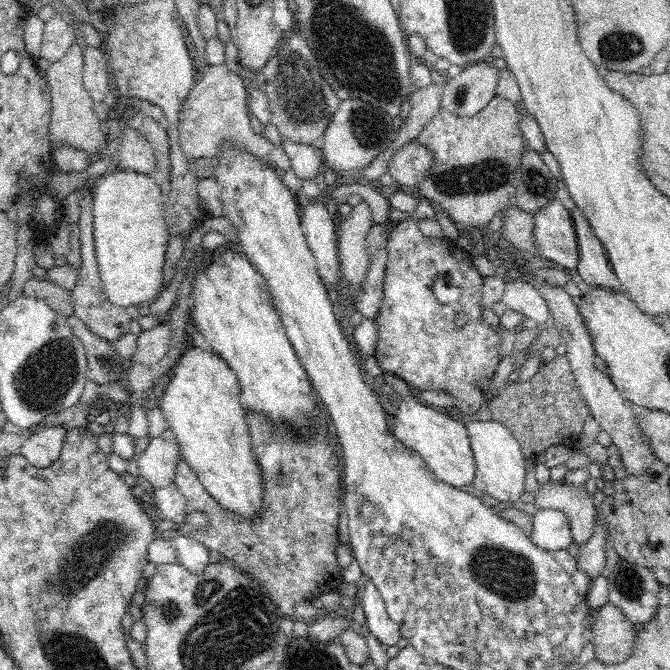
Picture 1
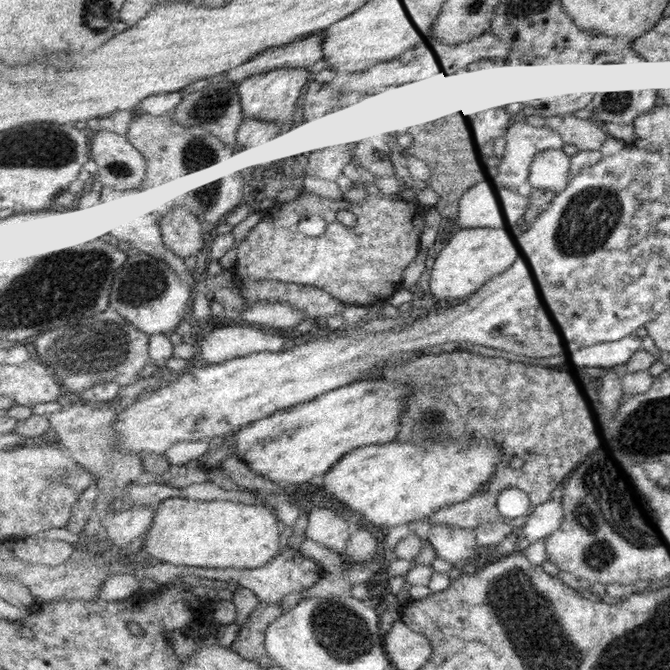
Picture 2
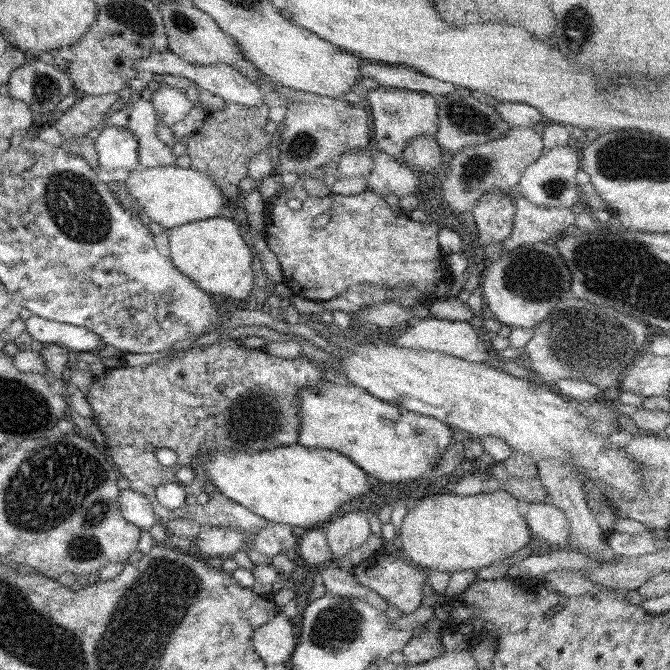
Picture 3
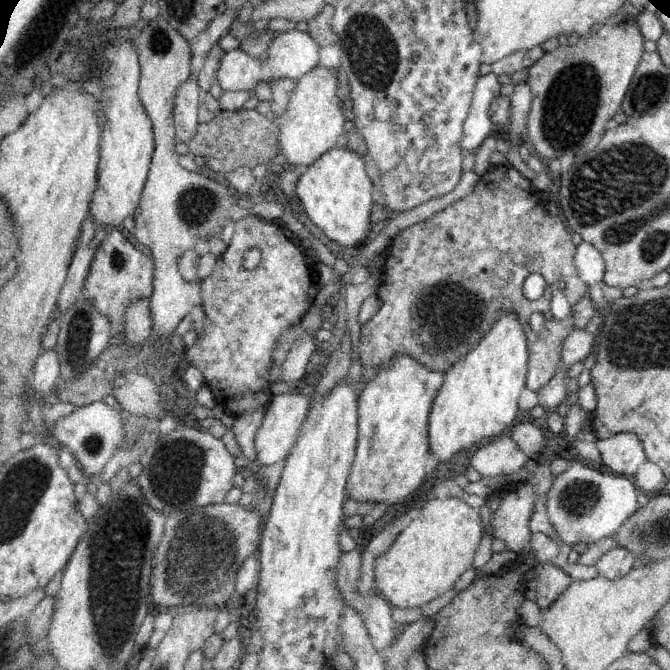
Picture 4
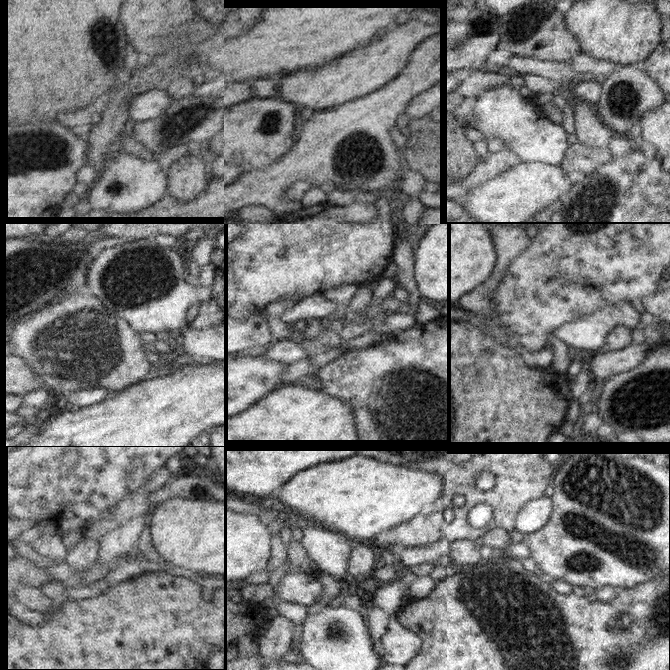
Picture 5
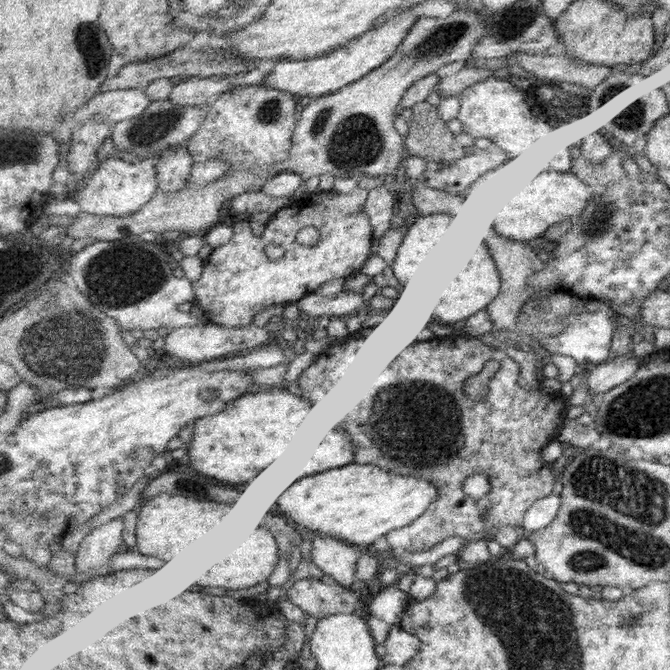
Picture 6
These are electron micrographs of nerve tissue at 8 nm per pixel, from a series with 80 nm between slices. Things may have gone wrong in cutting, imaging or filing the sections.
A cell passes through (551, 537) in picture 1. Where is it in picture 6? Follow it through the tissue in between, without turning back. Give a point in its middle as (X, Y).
(494, 111)

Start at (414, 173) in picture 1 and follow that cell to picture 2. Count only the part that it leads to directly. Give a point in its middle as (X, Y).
(182, 231)

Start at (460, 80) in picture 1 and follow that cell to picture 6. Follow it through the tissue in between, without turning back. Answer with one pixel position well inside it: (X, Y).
(116, 188)

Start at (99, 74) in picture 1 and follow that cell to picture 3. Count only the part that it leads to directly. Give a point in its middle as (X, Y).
(622, 545)

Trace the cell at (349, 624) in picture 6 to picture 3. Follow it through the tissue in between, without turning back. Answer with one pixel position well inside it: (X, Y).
(339, 637)

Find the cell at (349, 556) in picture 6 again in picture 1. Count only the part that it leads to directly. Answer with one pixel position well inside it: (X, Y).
(151, 345)

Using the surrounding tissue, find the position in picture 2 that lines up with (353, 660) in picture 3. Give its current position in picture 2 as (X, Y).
(322, 664)

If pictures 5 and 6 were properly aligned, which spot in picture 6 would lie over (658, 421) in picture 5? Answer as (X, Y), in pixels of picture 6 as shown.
(659, 431)

